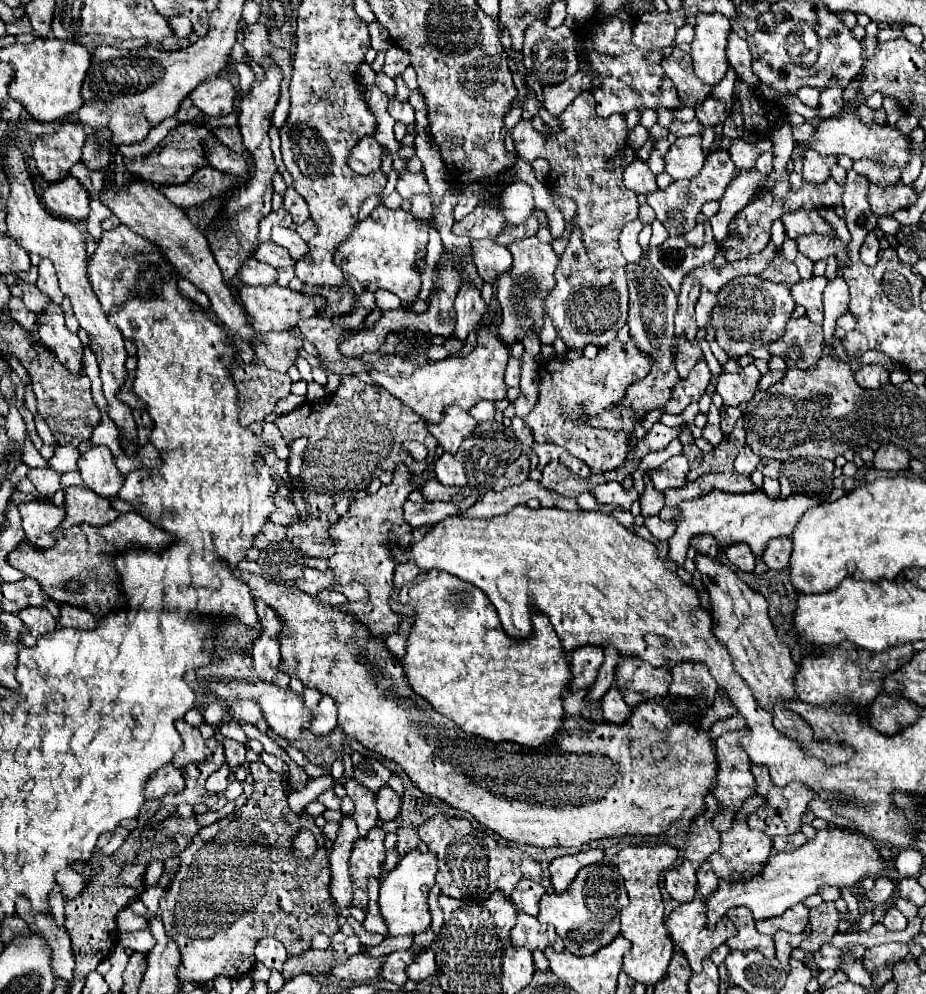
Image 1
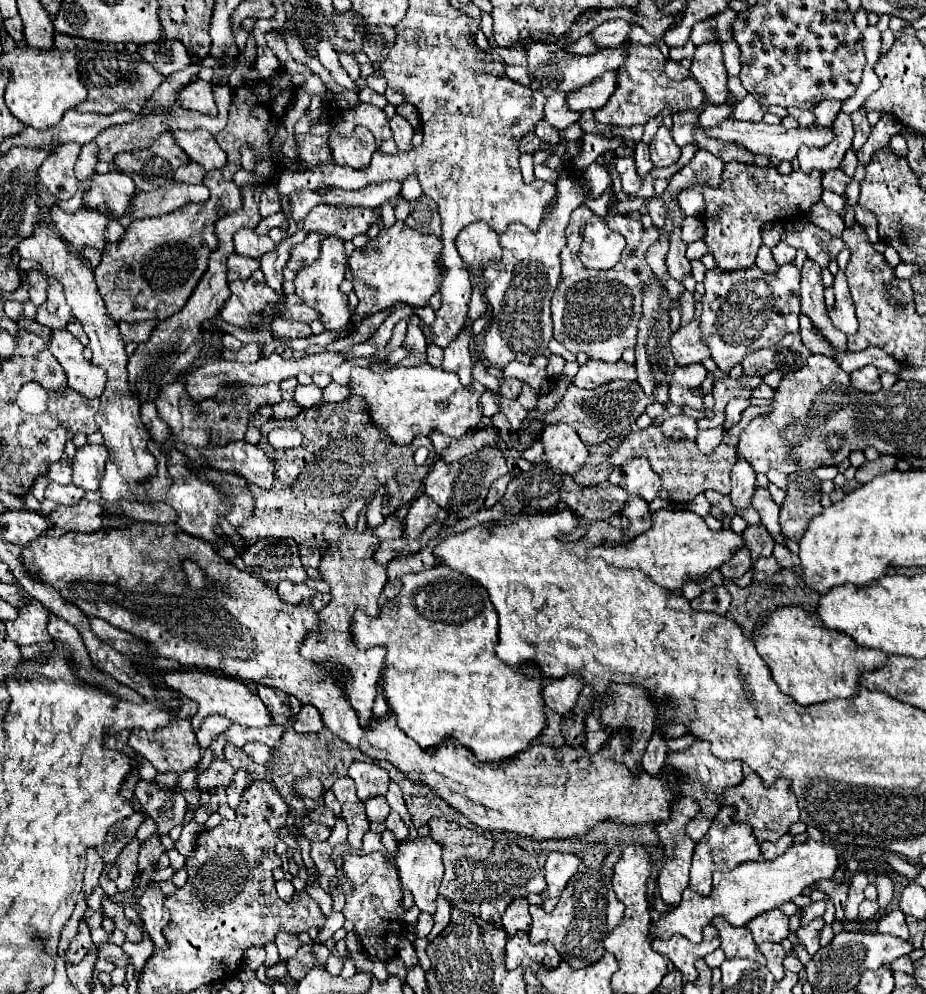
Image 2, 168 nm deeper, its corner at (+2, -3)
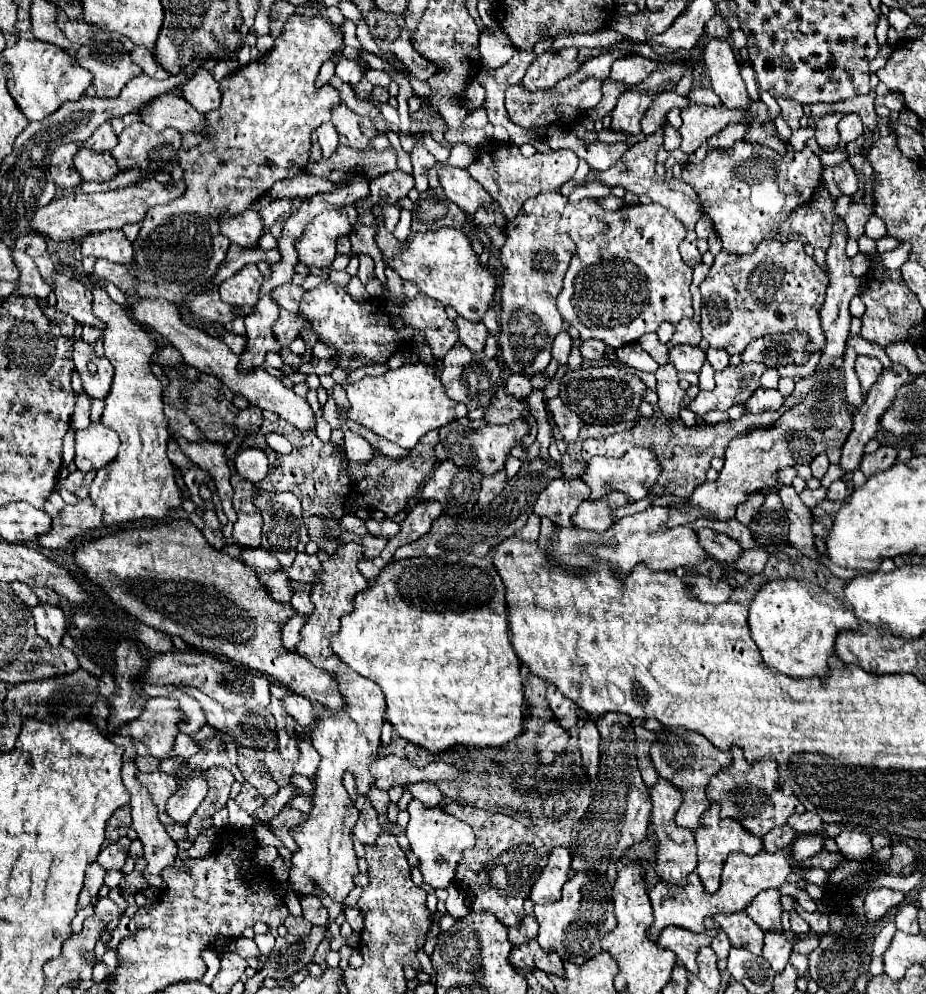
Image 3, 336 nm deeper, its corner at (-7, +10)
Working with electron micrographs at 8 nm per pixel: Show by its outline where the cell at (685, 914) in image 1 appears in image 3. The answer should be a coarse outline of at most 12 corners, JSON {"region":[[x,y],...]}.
{"region":[[667,927],[657,939],[673,951],[687,971],[697,975],[697,949],[711,943],[705,933],[693,935]]}

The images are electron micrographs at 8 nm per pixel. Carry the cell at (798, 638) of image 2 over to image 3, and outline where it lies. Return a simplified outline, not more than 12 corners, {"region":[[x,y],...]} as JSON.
{"region":[[811,581],[763,583],[749,629],[765,665],[829,671],[845,601]]}

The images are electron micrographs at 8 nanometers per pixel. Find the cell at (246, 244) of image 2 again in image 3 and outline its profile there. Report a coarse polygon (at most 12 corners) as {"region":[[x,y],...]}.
{"region":[[247,209],[223,213],[221,235],[241,247],[253,247],[261,237],[261,217]]}

